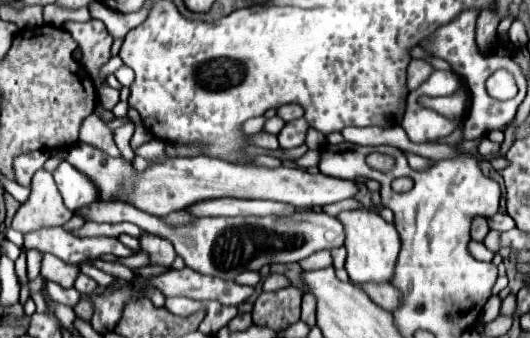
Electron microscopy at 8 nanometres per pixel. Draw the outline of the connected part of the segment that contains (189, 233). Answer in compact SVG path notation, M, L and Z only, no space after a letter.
M96 202L88 204L88 208L78 208L74 214L82 216L86 222L98 222L98 224L132 222L150 234L164 236L166 240L170 240L176 254L184 258L188 268L228 280L232 280L236 274L244 270L260 270L266 264L292 264L318 250L330 250L334 246L344 244L344 230L340 220L324 212L312 212L312 210L300 210L296 212L296 216L198 218L196 224L192 224L192 228L168 228L168 224L164 224L164 218L146 214L124 202Z

